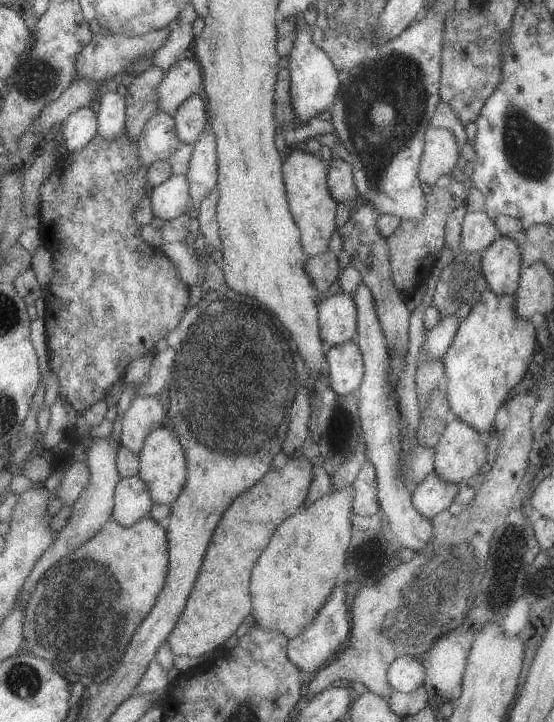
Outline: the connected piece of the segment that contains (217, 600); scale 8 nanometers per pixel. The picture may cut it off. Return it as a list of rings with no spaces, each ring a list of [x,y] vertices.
[[[303,456],[287,458],[287,464],[279,470],[269,470],[253,488],[239,494],[217,522],[209,546],[205,550],[199,574],[187,596],[185,608],[167,636],[167,646],[175,658],[207,658],[233,642],[235,630],[253,612],[247,590],[249,570],[255,564],[259,552],[269,542],[273,530],[289,516],[305,506],[307,490],[311,486],[311,464]]]

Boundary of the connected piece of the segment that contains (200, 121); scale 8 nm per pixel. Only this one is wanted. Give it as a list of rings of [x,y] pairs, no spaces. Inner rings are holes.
[[[189,96],[173,114],[175,136],[183,146],[191,146],[207,128],[207,108],[201,98]]]

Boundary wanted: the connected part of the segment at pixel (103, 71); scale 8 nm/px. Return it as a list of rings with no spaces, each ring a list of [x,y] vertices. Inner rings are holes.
[[[165,28],[161,32],[151,32],[151,34],[141,36],[141,38],[127,38],[127,36],[121,36],[121,34],[109,34],[109,36],[99,36],[97,34],[83,48],[83,52],[79,52],[77,78],[87,78],[87,80],[95,80],[95,82],[111,80],[117,74],[121,74],[135,58],[155,54],[163,46],[165,38],[167,38],[167,30]]]

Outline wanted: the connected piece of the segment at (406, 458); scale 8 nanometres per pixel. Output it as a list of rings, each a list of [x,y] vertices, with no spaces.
[[[443,246],[441,252],[439,252],[439,260],[435,262],[429,278],[427,278],[427,290],[425,290],[425,296],[421,300],[421,304],[411,312],[409,316],[409,348],[407,348],[407,354],[405,354],[405,360],[403,360],[403,370],[399,374],[399,378],[395,380],[395,394],[397,394],[397,410],[399,410],[399,430],[401,430],[401,474],[405,478],[405,484],[413,490],[419,482],[423,482],[429,474],[433,474],[433,458],[435,458],[435,450],[433,448],[425,448],[423,444],[417,442],[417,426],[419,426],[419,418],[421,418],[421,410],[419,410],[419,404],[417,404],[417,394],[415,394],[415,374],[417,374],[417,356],[421,352],[421,346],[423,346],[423,338],[427,334],[425,326],[423,326],[423,310],[431,304],[433,300],[433,288],[439,280],[439,274],[441,270],[455,258],[455,252],[449,248],[449,246]]]

